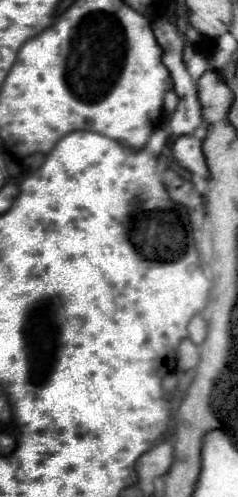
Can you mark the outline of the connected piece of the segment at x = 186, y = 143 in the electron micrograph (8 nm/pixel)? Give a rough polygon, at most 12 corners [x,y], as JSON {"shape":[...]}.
{"shape":[[181,136],[169,154],[181,166],[207,178],[199,138]]}

